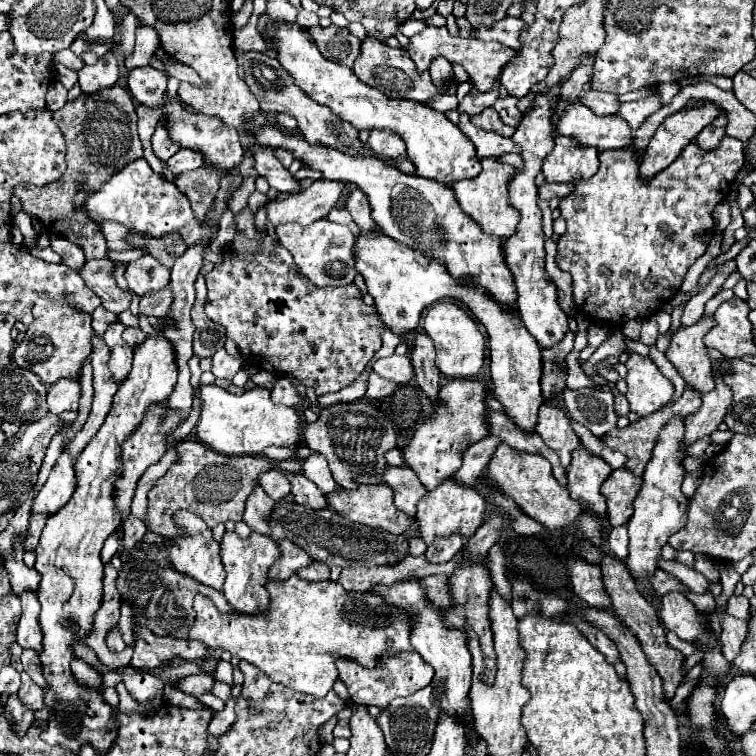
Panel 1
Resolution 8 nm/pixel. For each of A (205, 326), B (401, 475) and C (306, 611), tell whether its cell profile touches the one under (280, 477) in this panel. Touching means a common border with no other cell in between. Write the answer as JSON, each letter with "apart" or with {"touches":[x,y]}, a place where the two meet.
{"A":"apart","B":"apart","C":"apart"}

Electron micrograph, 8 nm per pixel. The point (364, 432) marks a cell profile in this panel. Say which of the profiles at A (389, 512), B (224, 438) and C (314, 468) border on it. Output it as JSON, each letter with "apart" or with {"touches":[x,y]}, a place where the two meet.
{"A":{"touches":[358,484]},"B":{"touches":[301,432]},"C":{"touches":[328,466]}}

